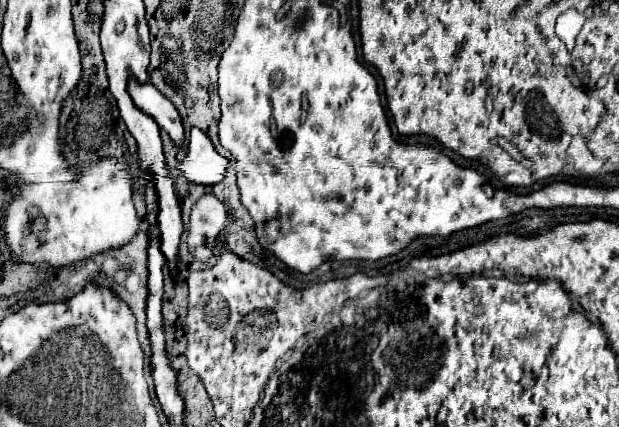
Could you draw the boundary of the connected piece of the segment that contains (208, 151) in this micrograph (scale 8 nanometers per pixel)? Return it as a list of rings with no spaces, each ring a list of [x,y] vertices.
[[[200,129],[190,131],[188,139],[188,153],[178,169],[184,177],[198,185],[216,185],[224,179],[228,167],[228,159],[218,155],[212,141]]]

